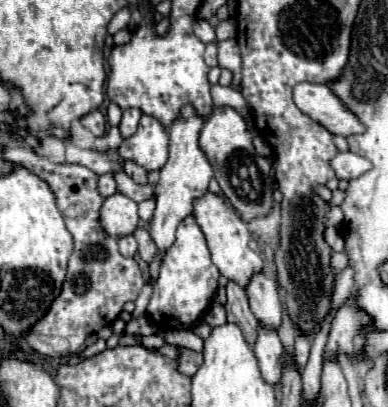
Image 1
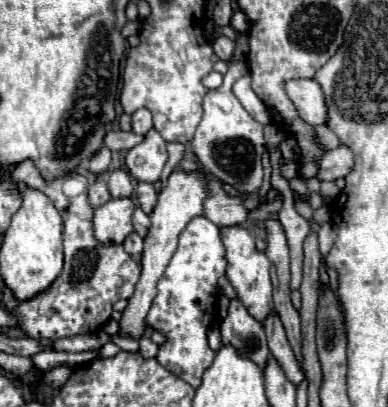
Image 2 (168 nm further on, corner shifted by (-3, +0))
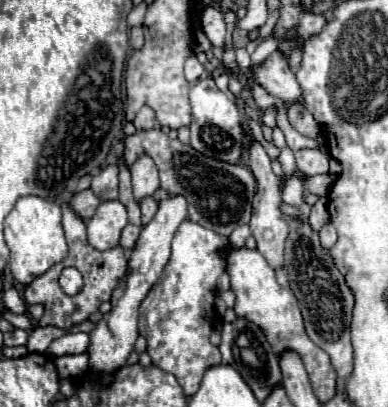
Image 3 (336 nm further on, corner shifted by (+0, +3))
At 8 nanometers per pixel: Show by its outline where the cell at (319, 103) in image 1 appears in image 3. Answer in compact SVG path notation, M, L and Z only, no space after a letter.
M273 53L267 57L259 67L251 67L253 79L263 85L271 95L283 99L285 103L303 103L303 91L297 83L295 75L291 73L287 61L281 57L281 53Z

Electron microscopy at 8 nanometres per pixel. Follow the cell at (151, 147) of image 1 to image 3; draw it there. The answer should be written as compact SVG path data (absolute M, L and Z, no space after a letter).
M141 155L129 167L129 171L133 179L133 195L137 197L137 201L141 201L141 197L155 193L155 189L159 187L159 171L149 155Z

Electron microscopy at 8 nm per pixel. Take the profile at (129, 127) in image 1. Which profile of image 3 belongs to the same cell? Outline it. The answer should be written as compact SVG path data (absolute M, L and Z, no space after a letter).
M141 107L141 111L133 119L133 125L137 127L137 131L147 131L147 129L157 127L157 119L155 119L153 109L151 107Z

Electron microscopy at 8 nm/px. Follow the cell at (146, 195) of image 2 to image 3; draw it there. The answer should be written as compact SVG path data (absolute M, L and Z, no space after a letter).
M143 197L143 201L141 201L141 215L143 215L141 219L143 219L143 225L153 219L155 211L157 211L157 201L153 197Z

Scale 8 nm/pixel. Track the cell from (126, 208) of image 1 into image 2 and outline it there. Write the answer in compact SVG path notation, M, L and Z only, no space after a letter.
M112 198L108 204L100 206L94 210L94 236L100 244L122 244L128 234L134 232L132 228L132 212L134 212L134 202L130 198Z

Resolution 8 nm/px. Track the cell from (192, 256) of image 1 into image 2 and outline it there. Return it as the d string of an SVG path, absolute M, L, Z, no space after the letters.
M204 216L190 220L182 230L178 250L164 272L166 280L158 282L158 296L154 298L146 318L152 330L158 330L166 336L166 342L158 348L156 360L194 388L202 384L202 374L216 356L208 346L206 334L210 322L216 316L216 304L220 298L218 278L224 276L226 264L220 228Z

